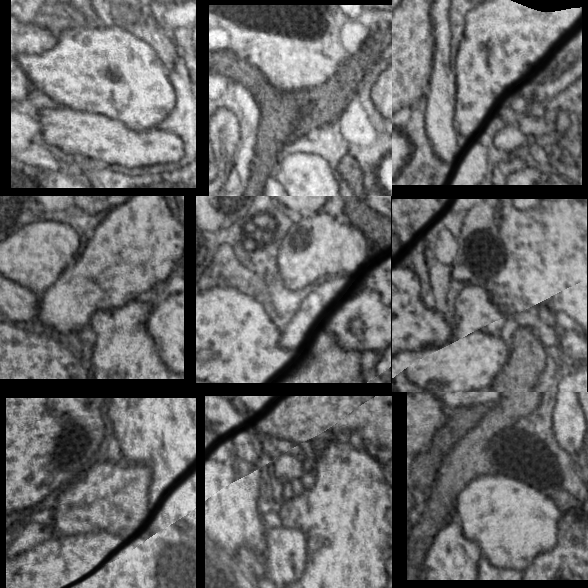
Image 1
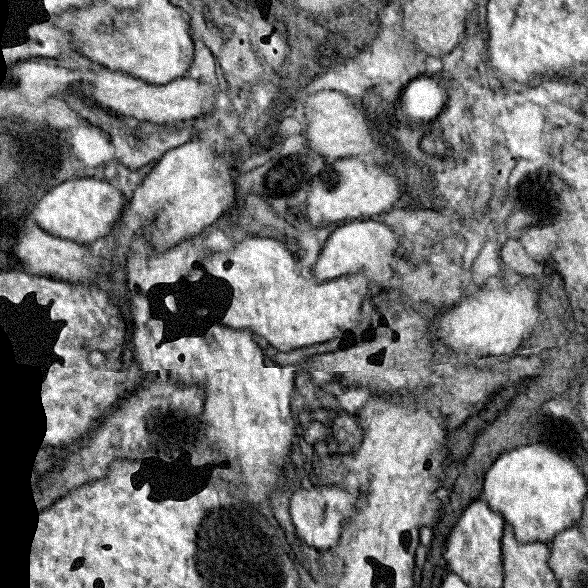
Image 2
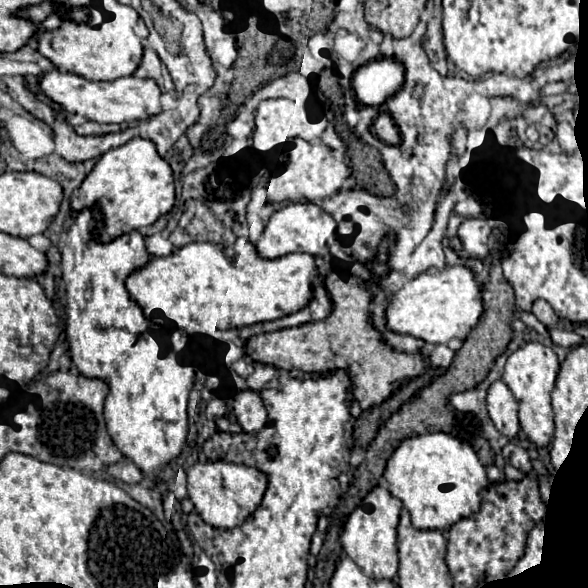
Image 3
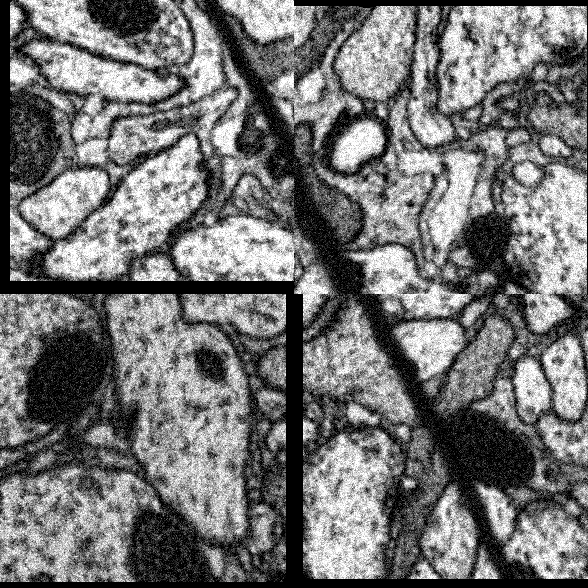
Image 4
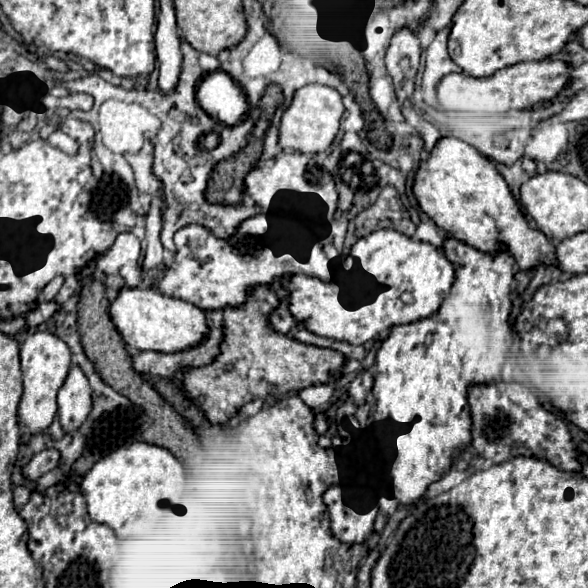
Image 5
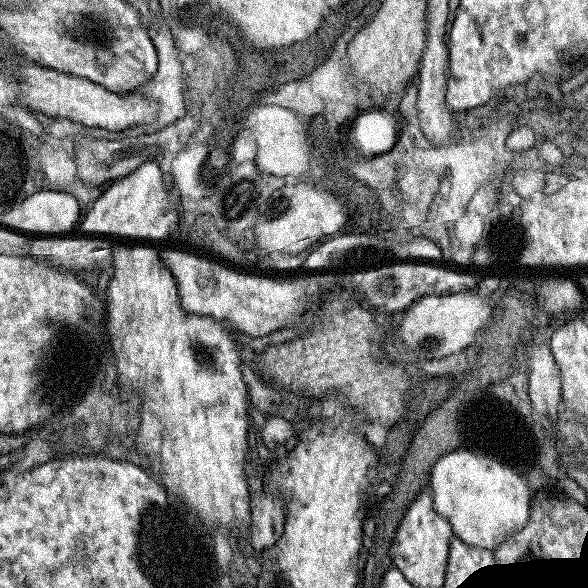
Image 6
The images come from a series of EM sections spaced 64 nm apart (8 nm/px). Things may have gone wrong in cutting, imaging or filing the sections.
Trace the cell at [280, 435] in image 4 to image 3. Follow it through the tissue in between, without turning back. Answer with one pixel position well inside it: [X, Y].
[215, 408]

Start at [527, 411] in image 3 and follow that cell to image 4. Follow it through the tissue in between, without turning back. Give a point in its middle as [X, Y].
[563, 361]

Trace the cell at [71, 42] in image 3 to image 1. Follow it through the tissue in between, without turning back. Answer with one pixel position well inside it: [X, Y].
[106, 70]

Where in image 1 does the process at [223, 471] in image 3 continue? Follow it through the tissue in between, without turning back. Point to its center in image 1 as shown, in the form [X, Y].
[287, 553]

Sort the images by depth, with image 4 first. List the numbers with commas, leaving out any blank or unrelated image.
4, 6, 1, 5, 2, 3

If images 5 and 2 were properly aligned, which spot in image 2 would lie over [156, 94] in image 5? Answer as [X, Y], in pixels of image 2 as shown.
[483, 100]

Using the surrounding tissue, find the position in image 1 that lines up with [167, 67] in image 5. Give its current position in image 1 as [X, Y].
[444, 122]

